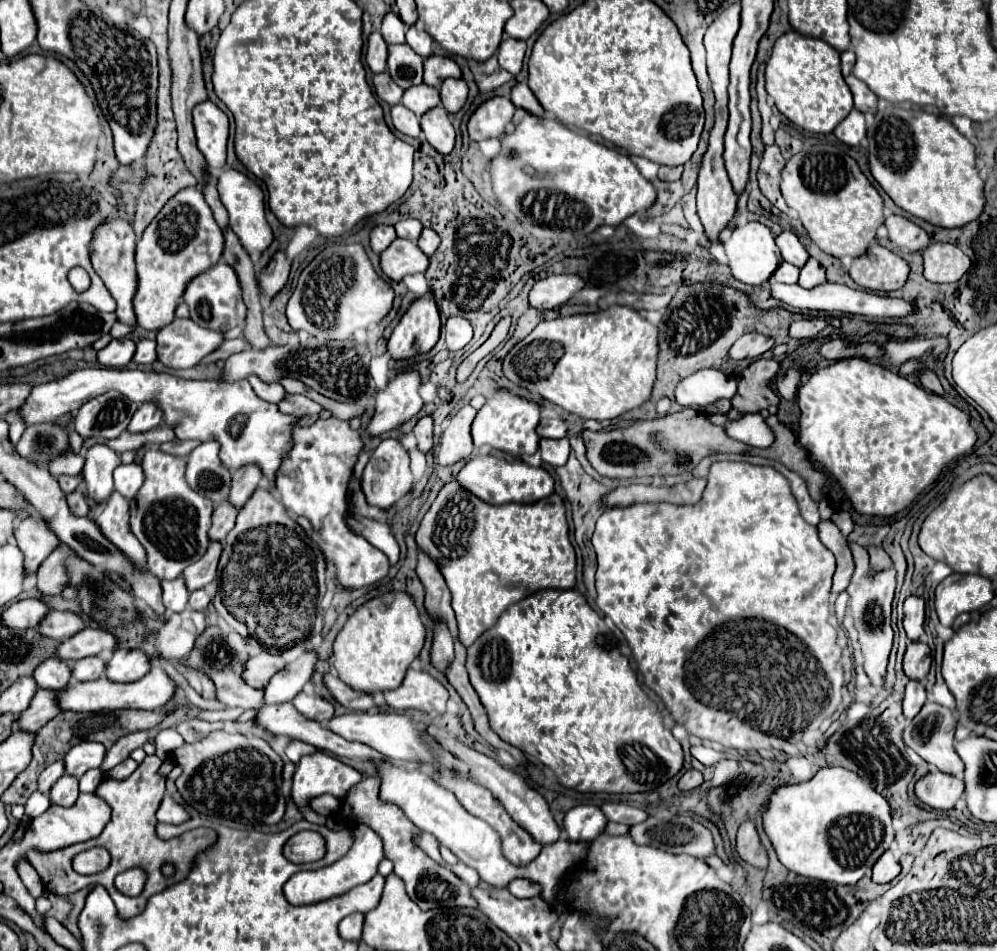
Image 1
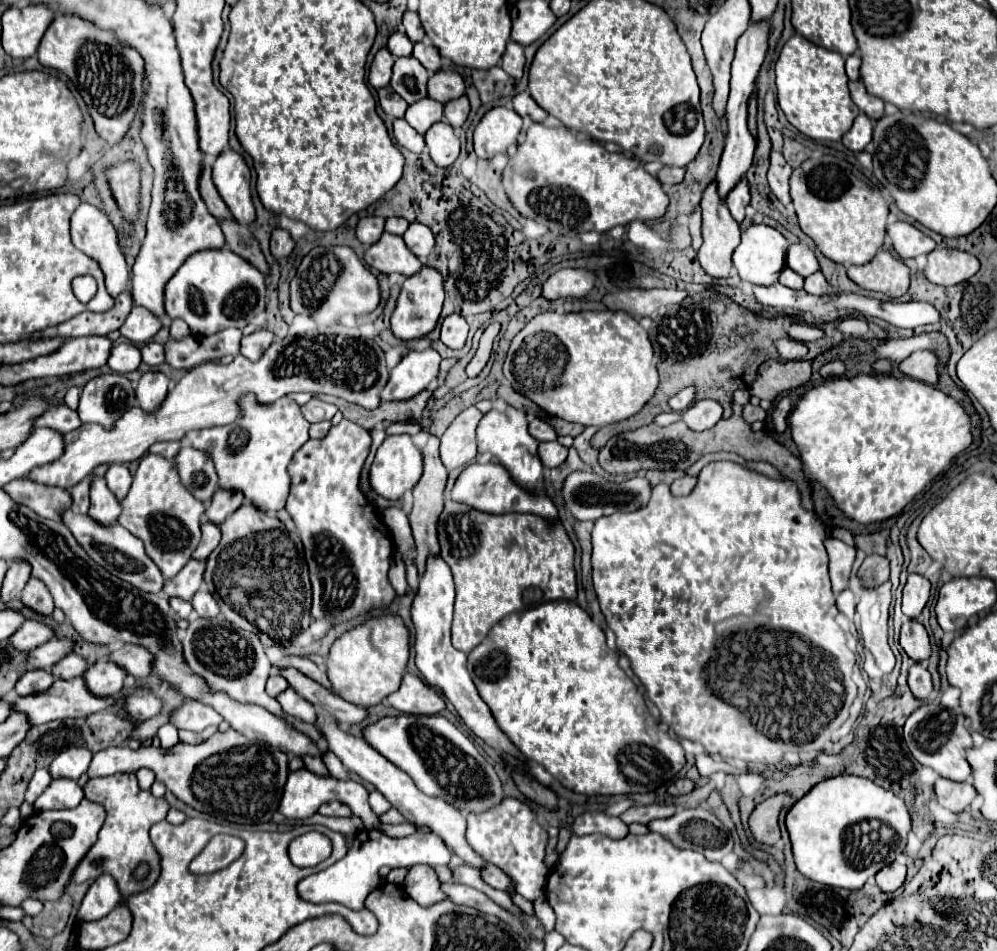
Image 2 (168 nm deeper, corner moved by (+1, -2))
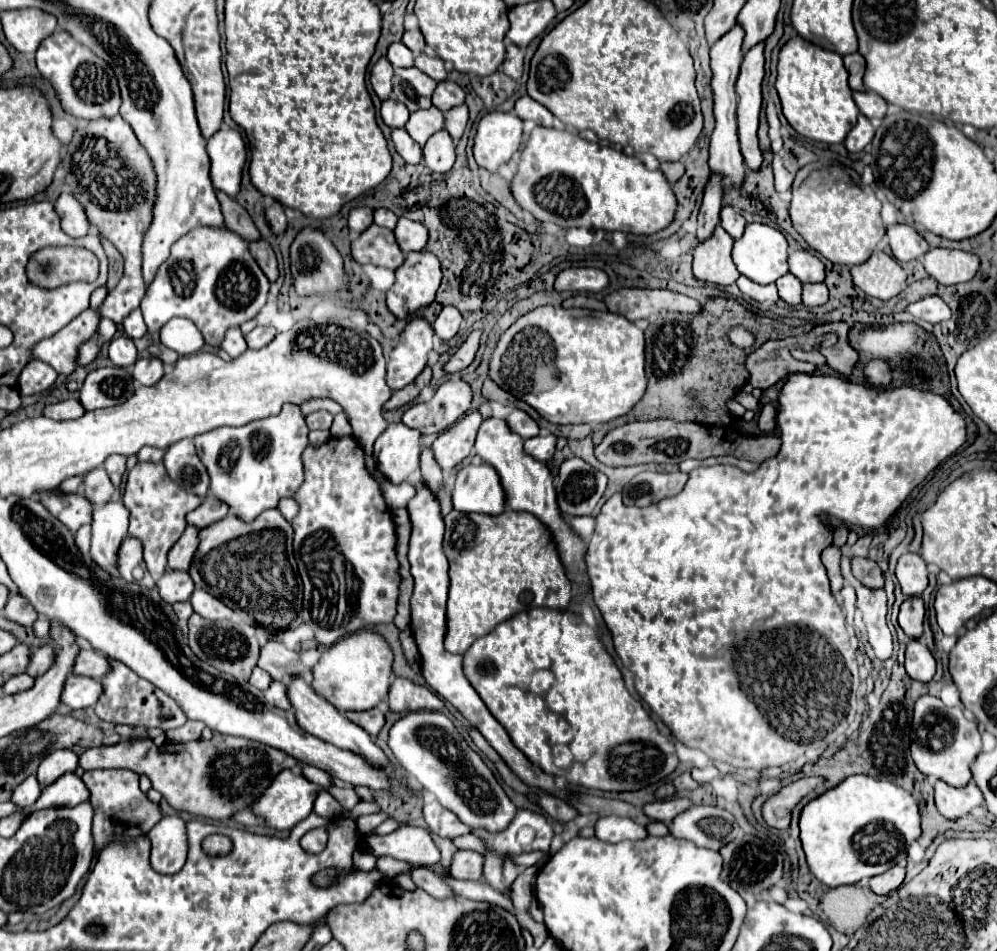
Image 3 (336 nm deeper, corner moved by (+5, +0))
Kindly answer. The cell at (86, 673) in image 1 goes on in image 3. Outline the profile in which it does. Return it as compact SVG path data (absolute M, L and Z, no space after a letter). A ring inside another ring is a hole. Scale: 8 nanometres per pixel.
M39 645L37 649L33 649L31 657L29 657L29 665L27 665L27 673L31 677L39 677L43 675L51 663L53 663L53 657L55 657L55 649L51 645Z

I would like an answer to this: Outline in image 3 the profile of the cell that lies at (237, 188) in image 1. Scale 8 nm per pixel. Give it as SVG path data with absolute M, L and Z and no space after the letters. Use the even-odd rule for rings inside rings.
M219 129L207 141L211 159L211 179L215 189L235 197L239 193L241 169L245 163L245 141L235 129Z

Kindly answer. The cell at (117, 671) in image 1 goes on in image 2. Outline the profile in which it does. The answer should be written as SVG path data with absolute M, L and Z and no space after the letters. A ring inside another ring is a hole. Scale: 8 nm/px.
M97 661L85 671L83 679L85 679L89 691L93 691L95 695L115 695L123 689L127 675L115 663Z

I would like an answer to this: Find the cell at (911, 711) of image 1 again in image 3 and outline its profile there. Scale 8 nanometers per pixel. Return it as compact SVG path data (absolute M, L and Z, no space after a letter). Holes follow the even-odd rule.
M911 639L907 643L905 669L907 669L909 677L913 677L917 681L931 681L933 679L933 675L935 675L935 657L923 641Z

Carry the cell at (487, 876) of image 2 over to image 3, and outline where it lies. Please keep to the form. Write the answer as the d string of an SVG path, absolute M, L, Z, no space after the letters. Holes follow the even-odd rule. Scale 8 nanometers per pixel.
M457 851L449 865L449 875L453 879L481 879L483 871L483 857L475 851Z

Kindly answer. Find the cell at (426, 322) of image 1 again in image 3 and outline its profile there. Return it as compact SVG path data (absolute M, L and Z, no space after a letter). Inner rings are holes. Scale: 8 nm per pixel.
M429 251L407 253L401 267L395 269L395 283L387 291L387 307L395 317L405 319L421 307L435 301L441 283L441 267Z

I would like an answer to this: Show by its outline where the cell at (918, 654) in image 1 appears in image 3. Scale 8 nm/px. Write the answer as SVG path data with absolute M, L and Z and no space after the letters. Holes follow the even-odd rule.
M907 597L901 603L899 625L909 639L919 639L923 635L923 617L925 617L925 605L921 597Z

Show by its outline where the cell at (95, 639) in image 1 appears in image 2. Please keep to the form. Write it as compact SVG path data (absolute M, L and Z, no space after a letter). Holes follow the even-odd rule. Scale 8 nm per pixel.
M51 639L45 645L33 649L29 653L29 665L33 669L49 669L53 663L57 663L59 659L63 659L65 655L69 655L69 651L73 651L75 641L71 639Z

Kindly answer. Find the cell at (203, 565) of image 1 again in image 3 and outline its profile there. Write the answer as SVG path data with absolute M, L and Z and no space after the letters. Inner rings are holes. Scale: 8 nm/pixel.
M167 571L157 581L157 587L159 587L161 599L171 605L179 603L179 601L187 601L195 589L187 571Z

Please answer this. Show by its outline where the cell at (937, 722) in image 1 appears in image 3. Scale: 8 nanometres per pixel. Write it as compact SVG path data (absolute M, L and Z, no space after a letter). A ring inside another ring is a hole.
M923 695L915 703L911 725L911 755L917 769L937 777L953 787L965 787L971 781L971 763L981 751L981 733L975 721L967 721L961 707L947 707L939 697Z

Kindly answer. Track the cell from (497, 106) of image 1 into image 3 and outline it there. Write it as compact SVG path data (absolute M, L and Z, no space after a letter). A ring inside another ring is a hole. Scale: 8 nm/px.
M487 113L475 135L475 161L479 167L497 173L497 169L513 157L523 137L523 121L511 113Z

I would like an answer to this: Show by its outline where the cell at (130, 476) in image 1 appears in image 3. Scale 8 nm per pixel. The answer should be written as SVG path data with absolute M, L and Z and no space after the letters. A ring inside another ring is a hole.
M109 455L107 461L103 463L107 473L109 473L109 479L115 487L121 485L121 477L125 473L125 463L127 463L127 457L125 455Z

